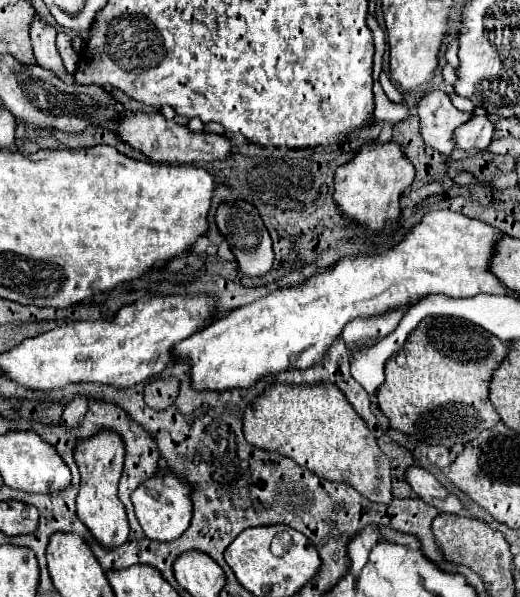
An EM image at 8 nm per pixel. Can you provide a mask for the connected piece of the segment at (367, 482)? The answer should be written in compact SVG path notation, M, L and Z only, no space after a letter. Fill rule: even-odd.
M280 385L268 387L244 415L244 437L264 451L278 451L300 467L354 487L372 503L390 503L390 461L368 431L366 423L334 385Z

